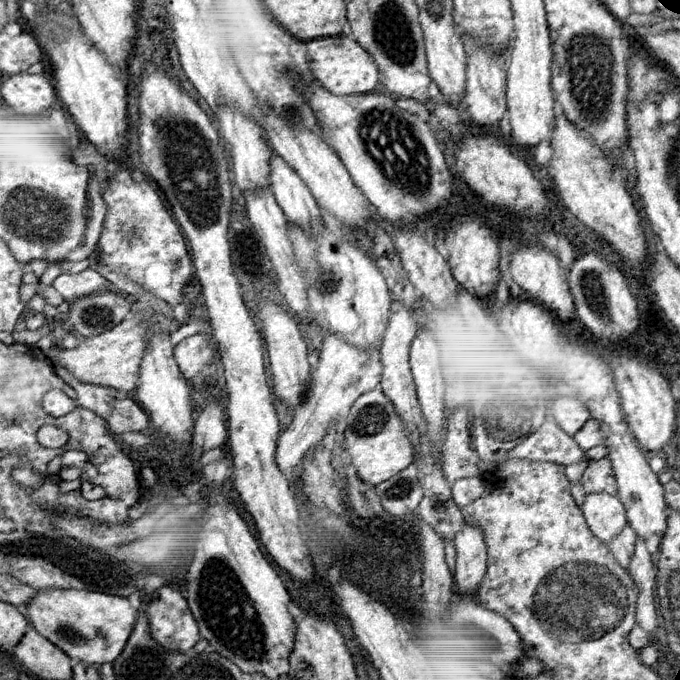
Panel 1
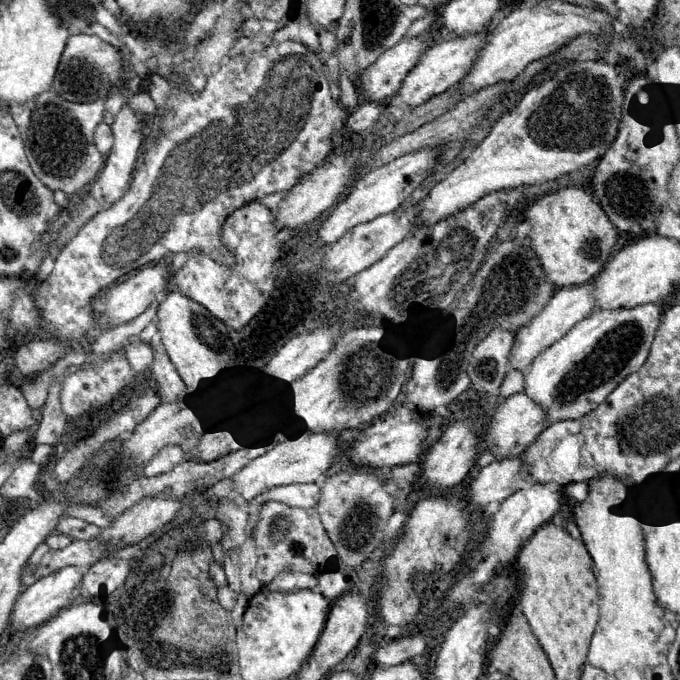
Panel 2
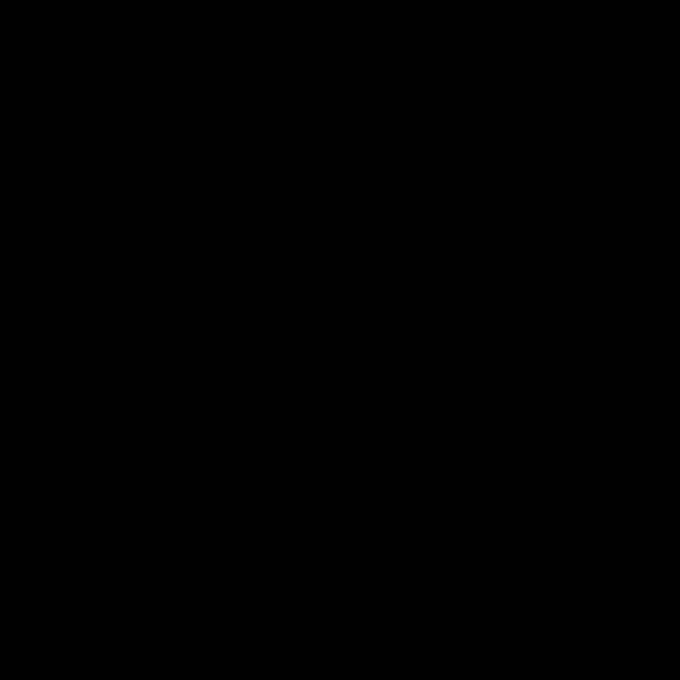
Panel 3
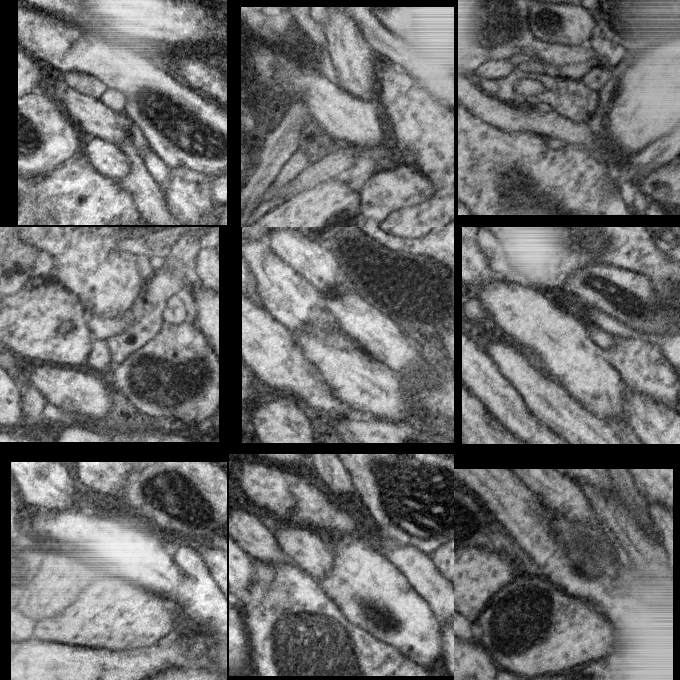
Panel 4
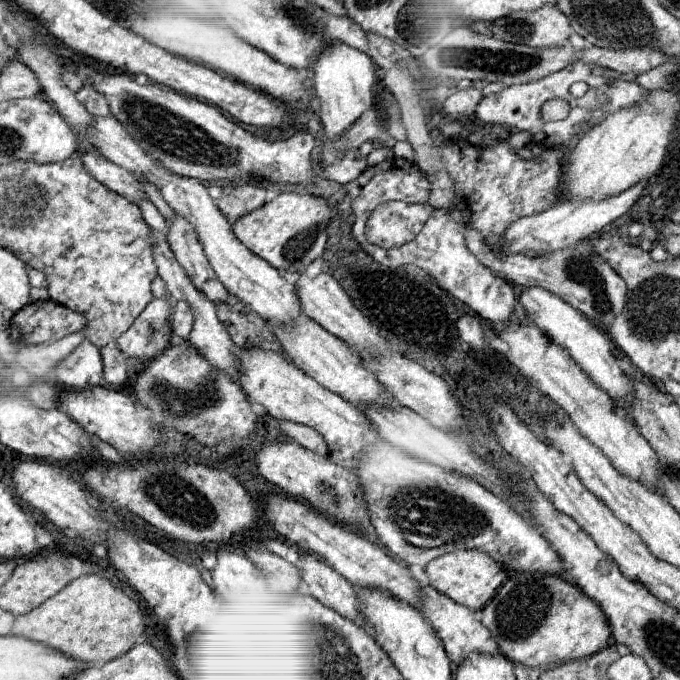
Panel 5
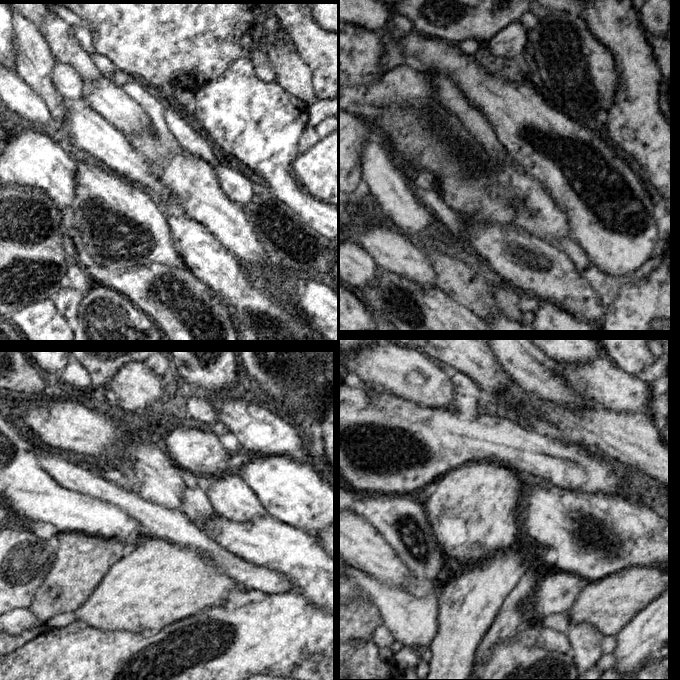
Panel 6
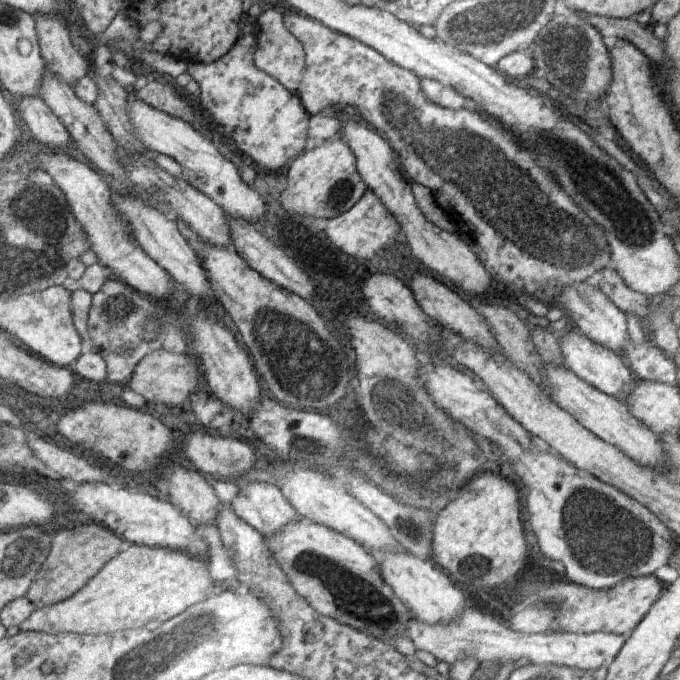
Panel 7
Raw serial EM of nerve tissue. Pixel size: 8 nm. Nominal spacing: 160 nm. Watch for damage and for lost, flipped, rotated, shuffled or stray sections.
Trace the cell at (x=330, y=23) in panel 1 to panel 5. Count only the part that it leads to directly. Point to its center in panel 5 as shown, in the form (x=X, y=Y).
(x=538, y=619)

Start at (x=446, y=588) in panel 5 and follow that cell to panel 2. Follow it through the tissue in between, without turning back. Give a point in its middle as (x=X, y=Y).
(x=572, y=237)

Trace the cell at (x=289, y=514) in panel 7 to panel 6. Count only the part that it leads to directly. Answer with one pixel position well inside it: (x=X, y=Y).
(x=231, y=497)

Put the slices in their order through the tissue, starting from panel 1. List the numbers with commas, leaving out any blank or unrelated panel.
1, 5, 4, 2, 7, 6

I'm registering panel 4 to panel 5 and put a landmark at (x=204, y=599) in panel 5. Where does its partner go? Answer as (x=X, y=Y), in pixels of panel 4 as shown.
(x=215, y=607)

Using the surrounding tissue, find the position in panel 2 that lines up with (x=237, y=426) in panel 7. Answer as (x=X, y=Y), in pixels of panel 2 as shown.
(x=408, y=455)

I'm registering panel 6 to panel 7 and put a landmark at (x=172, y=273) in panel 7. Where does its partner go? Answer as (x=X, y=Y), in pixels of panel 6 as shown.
(x=168, y=277)

